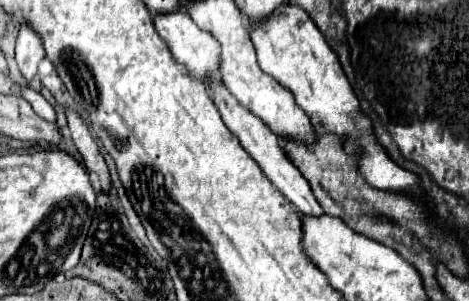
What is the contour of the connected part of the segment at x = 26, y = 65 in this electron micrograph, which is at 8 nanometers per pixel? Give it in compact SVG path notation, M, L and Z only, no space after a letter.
M20 24L18 38L16 38L16 62L20 72L26 76L26 80L32 80L40 60L46 56L40 36L26 24Z

